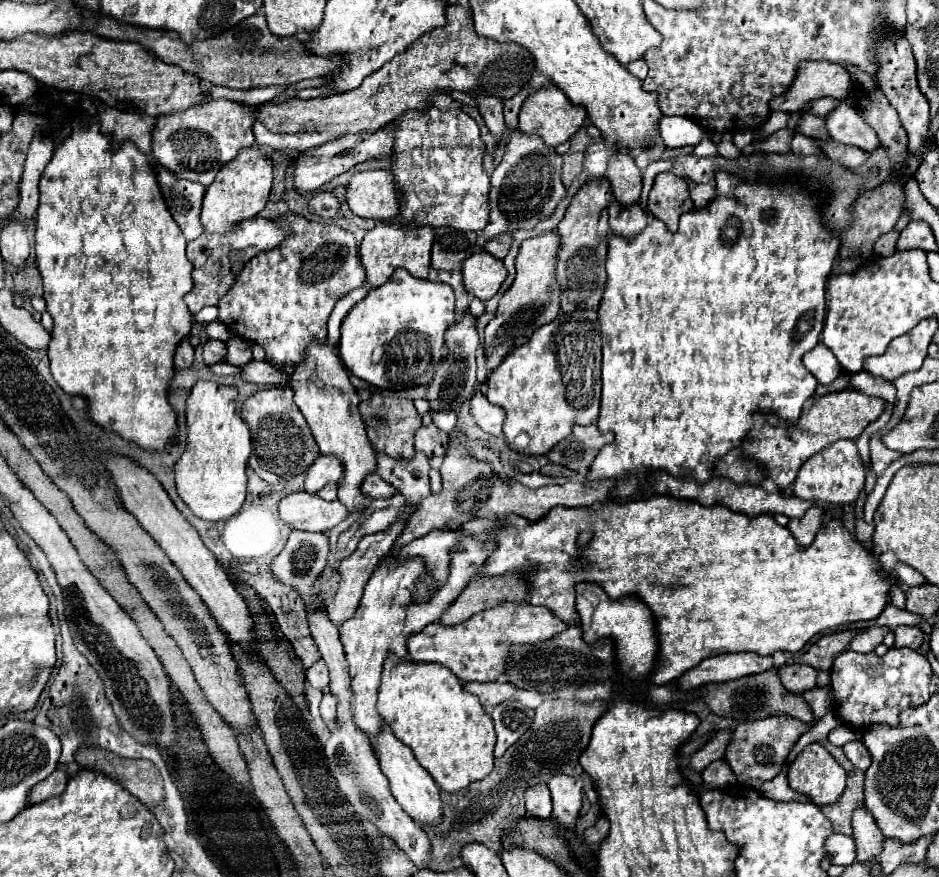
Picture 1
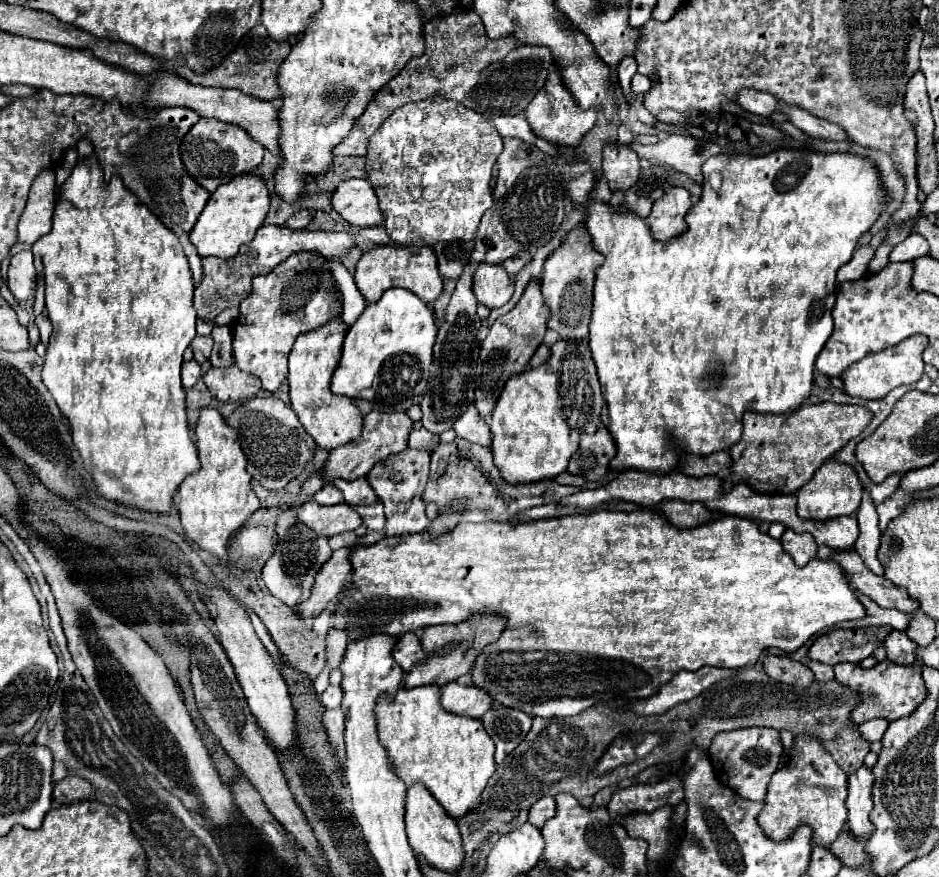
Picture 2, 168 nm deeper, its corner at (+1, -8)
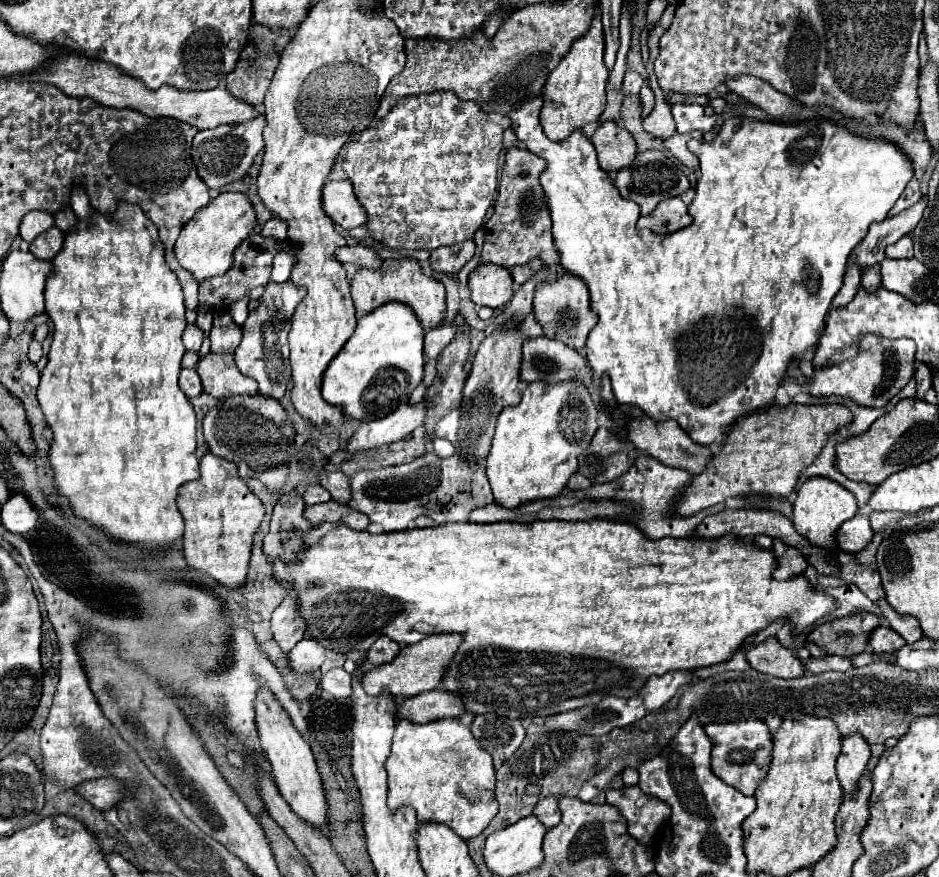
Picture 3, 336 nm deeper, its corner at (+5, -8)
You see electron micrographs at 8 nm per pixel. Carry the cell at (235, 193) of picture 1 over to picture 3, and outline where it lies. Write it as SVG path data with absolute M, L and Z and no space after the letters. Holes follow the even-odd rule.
M225 192L213 198L187 226L183 226L177 242L175 242L175 258L177 262L193 274L195 282L205 282L213 276L225 274L233 266L233 254L237 246L251 234L255 226L255 210L249 198L241 192Z

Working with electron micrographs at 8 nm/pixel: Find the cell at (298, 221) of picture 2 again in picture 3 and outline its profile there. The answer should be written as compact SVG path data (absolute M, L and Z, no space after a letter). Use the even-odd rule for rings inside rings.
M271 218L265 226L263 226L263 236L271 236L271 238L275 238L277 242L283 242L285 240L285 234L287 234L287 224L283 222L283 220L279 220L279 218Z

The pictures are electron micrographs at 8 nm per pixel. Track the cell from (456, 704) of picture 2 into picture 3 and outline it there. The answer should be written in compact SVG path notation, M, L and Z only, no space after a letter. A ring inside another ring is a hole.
M431 690L397 704L395 720L411 720L415 724L425 724L449 716L457 718L463 712L465 712L463 702L455 694L447 694L443 690Z

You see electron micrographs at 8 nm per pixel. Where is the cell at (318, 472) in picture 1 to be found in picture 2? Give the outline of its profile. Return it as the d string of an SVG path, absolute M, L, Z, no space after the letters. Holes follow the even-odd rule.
M371 410L365 416L363 432L361 432L359 442L349 442L345 446L339 446L339 448L331 450L327 462L323 464L323 484L333 484L335 478L355 480L355 478L365 476L371 470L371 466L375 466L375 462L387 458L389 454L405 450L411 430L413 430L413 422L409 420L407 414L397 414L397 412L395 414L387 414L387 412Z

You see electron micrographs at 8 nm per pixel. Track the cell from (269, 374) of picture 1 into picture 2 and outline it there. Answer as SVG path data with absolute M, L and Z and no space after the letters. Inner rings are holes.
M237 366L231 368L211 368L203 376L209 392L221 402L235 402L247 400L261 390L259 378L239 370Z

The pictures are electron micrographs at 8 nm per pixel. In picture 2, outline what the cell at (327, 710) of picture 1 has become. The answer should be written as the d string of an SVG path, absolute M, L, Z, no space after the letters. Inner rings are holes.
M329 686L323 696L321 696L321 704L327 708L327 710L333 710L333 708L339 708L341 706L341 686Z

